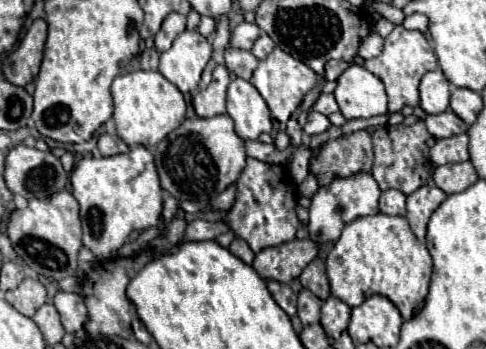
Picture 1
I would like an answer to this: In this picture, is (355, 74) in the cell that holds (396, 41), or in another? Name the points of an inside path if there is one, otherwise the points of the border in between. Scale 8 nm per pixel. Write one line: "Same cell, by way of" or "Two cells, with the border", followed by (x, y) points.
Two cells, with the border (363, 64), (370, 73), (379, 77), (380, 81), (384, 83), (389, 113)

